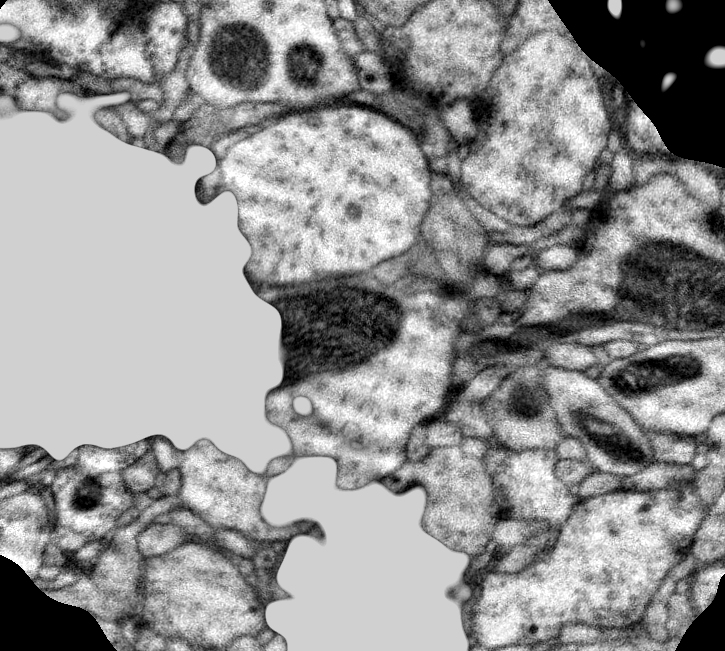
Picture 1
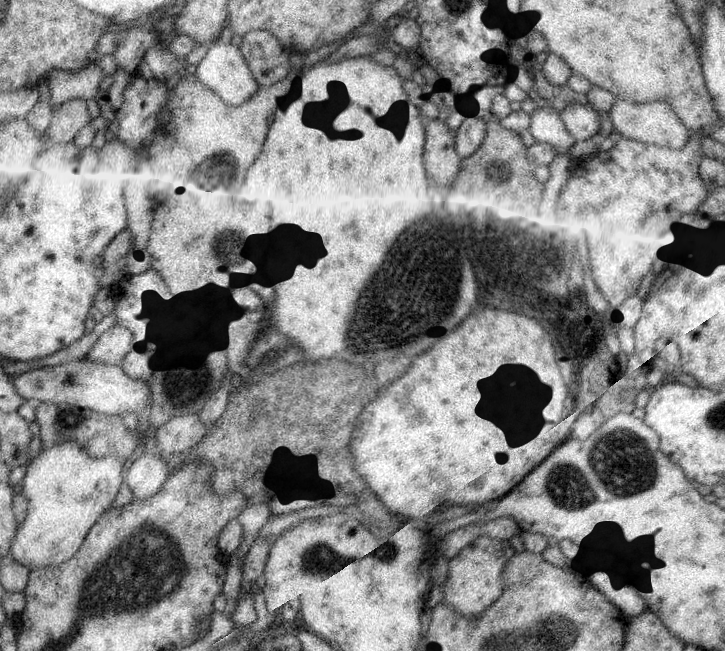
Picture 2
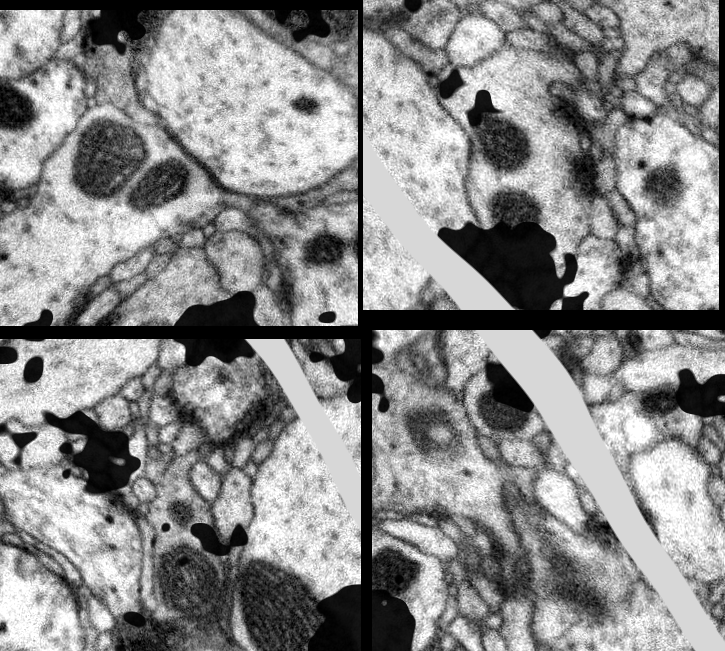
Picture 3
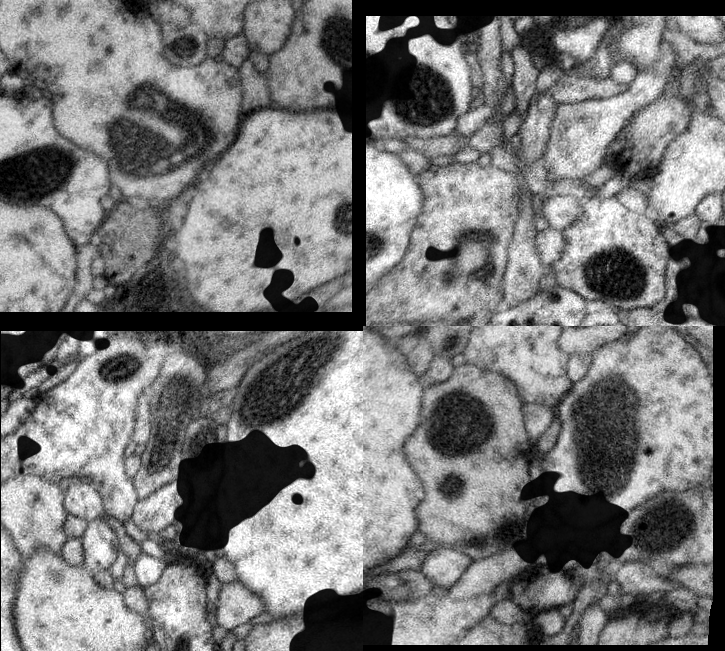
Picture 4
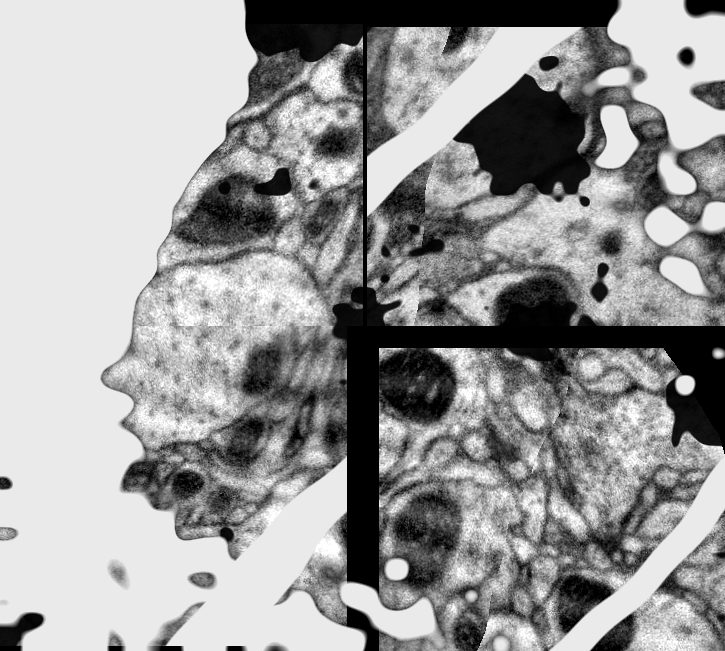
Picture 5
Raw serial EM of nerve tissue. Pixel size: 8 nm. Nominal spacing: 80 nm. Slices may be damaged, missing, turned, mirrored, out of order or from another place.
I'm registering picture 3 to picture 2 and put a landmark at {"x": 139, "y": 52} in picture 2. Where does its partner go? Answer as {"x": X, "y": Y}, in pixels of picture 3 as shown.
{"x": 578, "y": 24}

